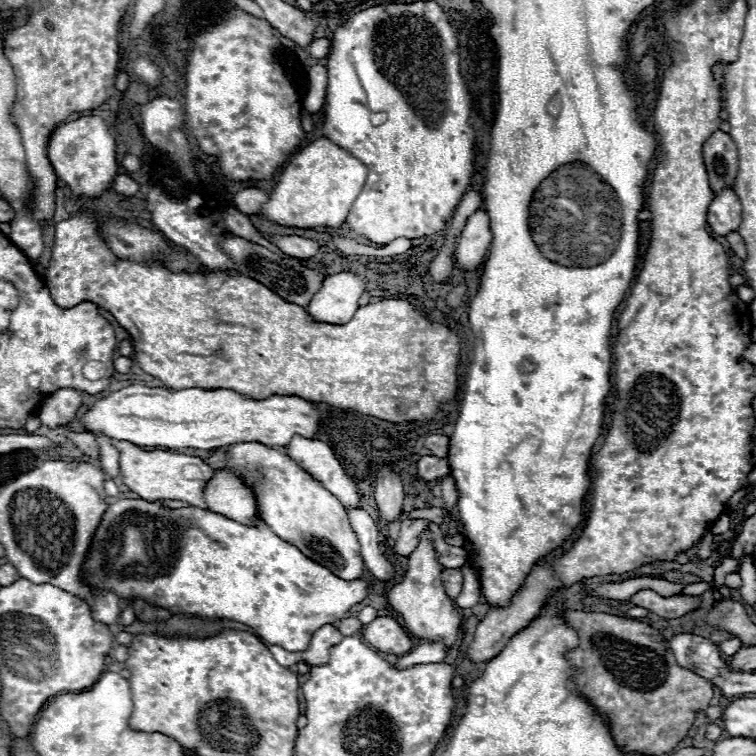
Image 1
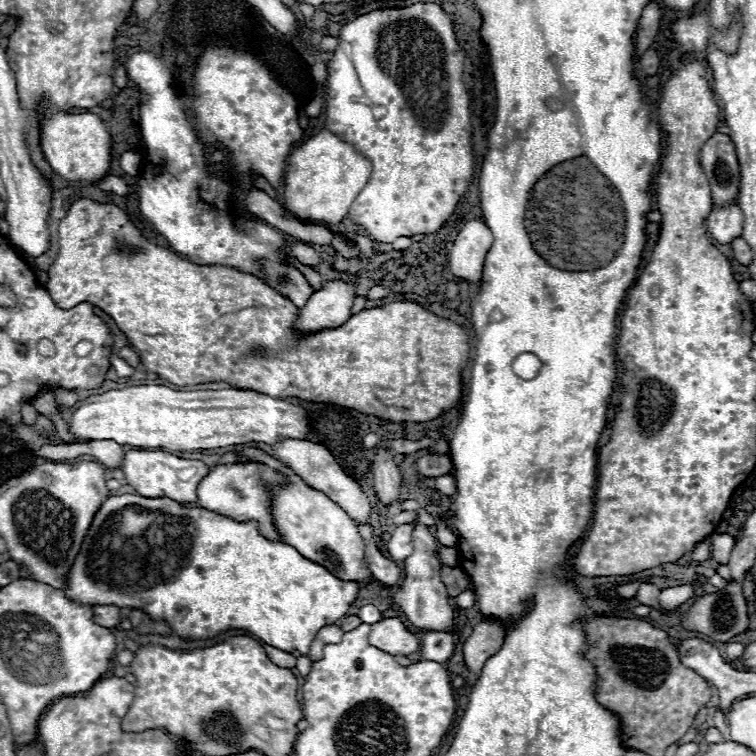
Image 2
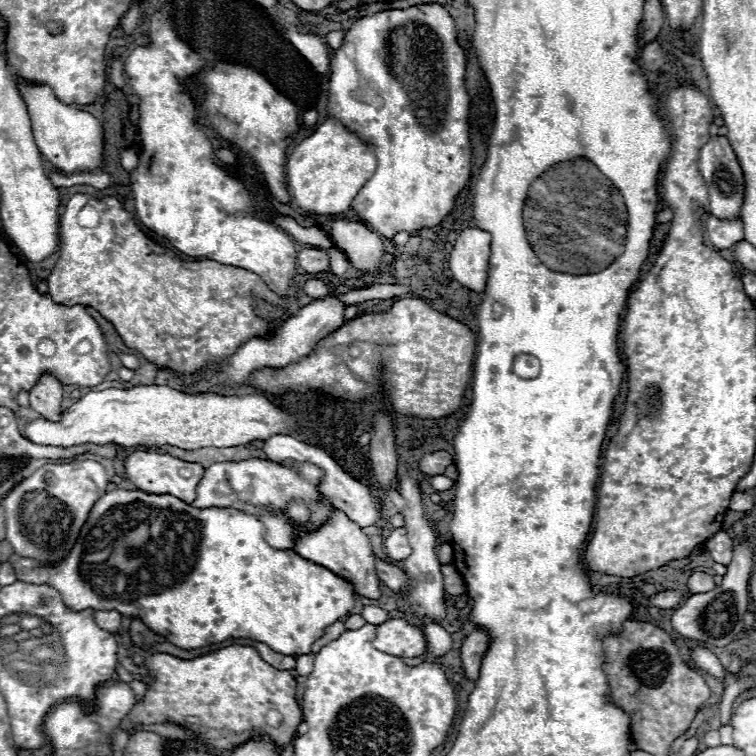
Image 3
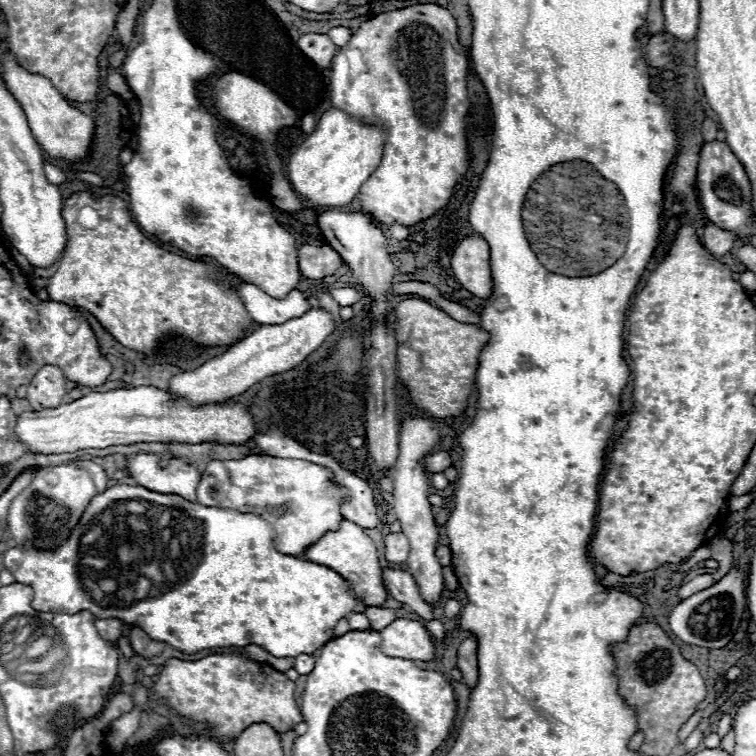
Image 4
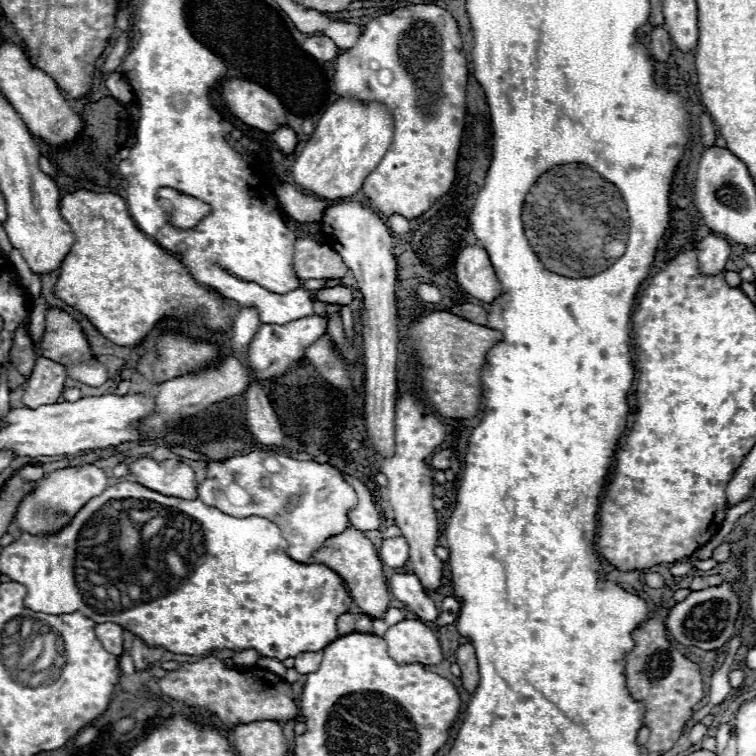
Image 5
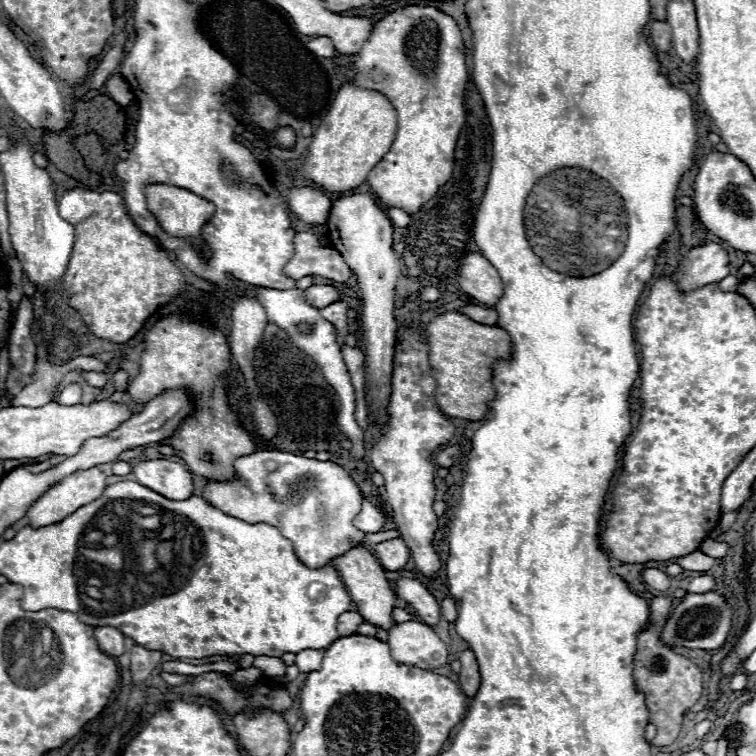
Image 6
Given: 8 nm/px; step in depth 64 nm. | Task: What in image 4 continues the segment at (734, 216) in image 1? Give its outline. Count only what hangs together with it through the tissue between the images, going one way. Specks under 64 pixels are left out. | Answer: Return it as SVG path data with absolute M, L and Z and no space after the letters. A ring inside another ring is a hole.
M710 224L710 226L704 230L704 234L702 234L702 246L704 246L704 250L706 250L712 258L716 258L716 260L720 260L724 254L728 254L728 252L732 250L734 240L736 240L736 236L734 236L732 232L720 230L720 228L714 226L714 224Z

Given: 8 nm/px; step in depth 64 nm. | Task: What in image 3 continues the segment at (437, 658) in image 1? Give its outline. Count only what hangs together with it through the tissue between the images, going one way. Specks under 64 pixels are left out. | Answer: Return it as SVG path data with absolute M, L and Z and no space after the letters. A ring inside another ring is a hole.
M422 622L422 630L428 640L428 650L434 656L442 656L452 648L452 638L450 634L436 622Z

